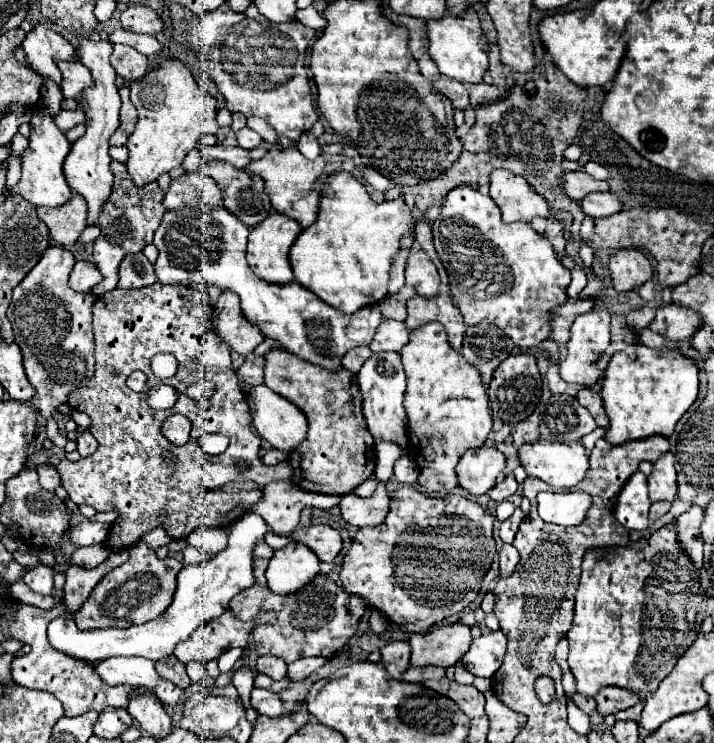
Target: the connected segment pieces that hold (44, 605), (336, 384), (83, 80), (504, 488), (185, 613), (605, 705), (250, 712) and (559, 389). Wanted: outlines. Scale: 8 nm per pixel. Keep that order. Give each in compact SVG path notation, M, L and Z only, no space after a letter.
M24 568L22 578L16 581L11 586L11 596L13 599L19 600L20 603L26 603L29 605L34 605L41 609L51 609L53 605L55 606L58 601L57 598L52 598L47 596L46 598L34 591L32 591L23 581L23 577L27 570Z
M270 349L266 353L266 363L264 363L264 385L270 387L272 391L280 393L294 405L298 405L304 415L308 417L308 437L290 455L290 463L298 469L294 469L292 481L304 489L304 491L314 491L314 493L352 493L362 481L372 477L374 473L374 439L370 437L364 415L362 415L362 397L360 389L356 383L356 375L340 369L338 373L330 373L318 365L312 365L308 361L302 361L288 353L286 349Z
M62 61L60 71L62 71L60 89L66 99L76 99L82 89L92 85L92 75L80 61Z
M510 473L510 475L506 475L502 481L498 481L492 489L490 489L490 499L494 499L494 501L506 501L510 495L514 495L516 493L516 489L518 489L518 483L516 483L516 479L514 479L514 475Z
M246 513L230 527L230 539L226 549L204 561L202 565L184 565L178 573L178 589L174 595L174 603L166 609L164 615L160 615L156 621L148 621L142 625L132 625L128 629L90 629L82 631L76 629L74 619L56 617L48 625L48 641L50 645L66 653L70 657L82 659L82 661L102 661L116 655L136 655L146 659L162 659L172 655L174 647L180 641L186 641L192 637L192 633L210 619L220 617L234 595L242 593L244 589L252 587L256 583L254 577L254 561L252 551L258 541L264 539L268 531L266 521L258 513Z
M608 687L608 689L600 689L600 693L596 695L596 703L600 715L608 715L608 713L634 707L636 703L642 703L642 697L638 693L628 693L628 689Z
M244 666L236 671L232 678L232 683L236 687L242 704L247 711L246 717L250 721L250 725L254 725L256 717L258 717L258 713L250 705L250 693L254 688L254 676L255 673Z
M552 365L550 369L548 369L548 373L546 373L546 377L548 377L548 385L550 385L550 391L552 393L568 393L568 395L576 395L580 389L586 389L586 385L572 385L572 383L566 383L566 381L562 381L562 377L560 377L560 373L558 373L558 365Z

